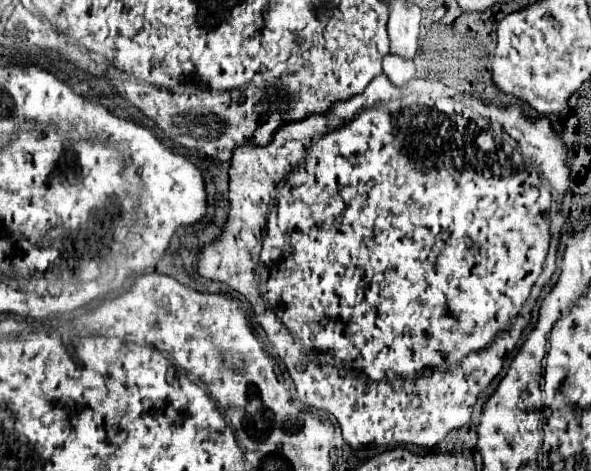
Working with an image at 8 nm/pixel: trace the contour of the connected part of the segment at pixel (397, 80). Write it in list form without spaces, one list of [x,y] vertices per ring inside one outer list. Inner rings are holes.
[[[389,53],[383,57],[383,71],[393,81],[393,85],[401,87],[415,75],[415,65],[411,59]]]

